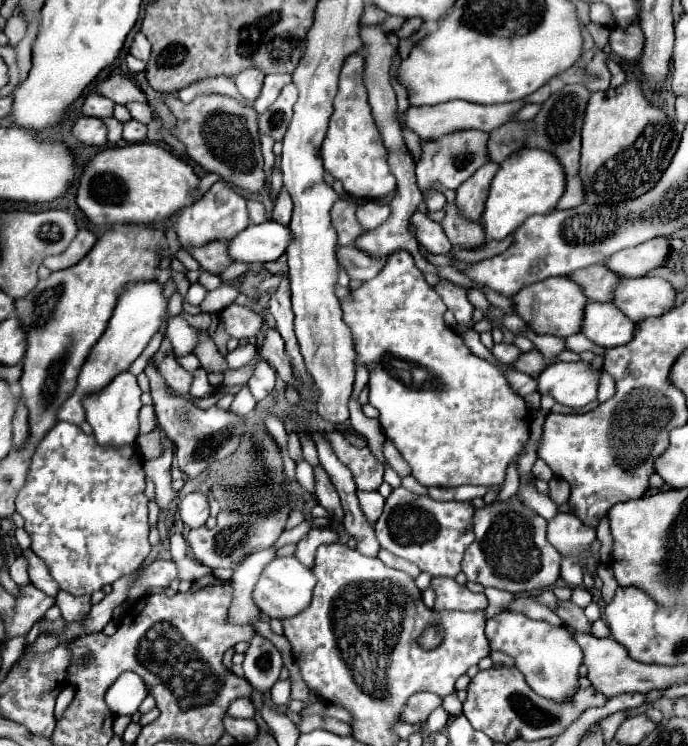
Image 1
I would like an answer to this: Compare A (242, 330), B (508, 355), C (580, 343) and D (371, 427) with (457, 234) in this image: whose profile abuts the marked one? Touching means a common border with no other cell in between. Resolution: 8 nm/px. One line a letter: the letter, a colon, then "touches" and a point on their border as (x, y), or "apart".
A: apart
B: apart
C: apart
D: apart

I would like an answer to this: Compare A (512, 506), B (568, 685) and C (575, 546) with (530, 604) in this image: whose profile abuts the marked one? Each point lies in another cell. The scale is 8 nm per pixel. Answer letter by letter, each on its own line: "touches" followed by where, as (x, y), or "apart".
A: touches (524, 594)
B: touches (528, 616)
C: apart

